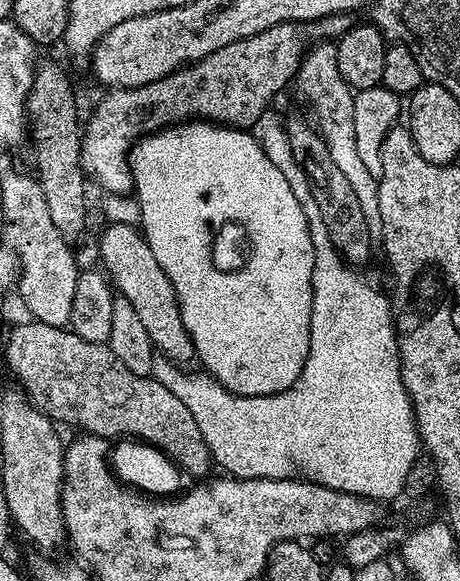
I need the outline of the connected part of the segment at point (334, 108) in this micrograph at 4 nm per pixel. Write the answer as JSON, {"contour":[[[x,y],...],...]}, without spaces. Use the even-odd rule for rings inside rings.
{"contour":[[[324,43],[328,45],[316,45],[307,50],[305,52],[301,63],[300,69],[296,72],[296,76],[294,78],[294,86],[296,85],[296,89],[301,93],[302,96],[308,100],[308,105],[312,108],[312,113],[316,116],[315,124],[318,126],[318,132],[321,137],[323,137],[324,142],[326,143],[326,147],[330,151],[330,159],[334,159],[338,163],[338,167],[342,171],[342,175],[346,175],[346,179],[350,182],[350,187],[354,187],[354,195],[358,195],[358,204],[362,206],[362,211],[364,212],[364,221],[368,224],[368,234],[370,235],[370,239],[376,243],[379,242],[382,238],[382,215],[378,211],[378,179],[374,175],[370,175],[370,171],[366,171],[366,167],[362,163],[362,159],[358,159],[358,147],[354,144],[354,90],[351,89],[350,86],[346,83],[346,79],[342,79],[342,71],[338,71],[338,59],[336,58],[336,46],[332,43]]]}

